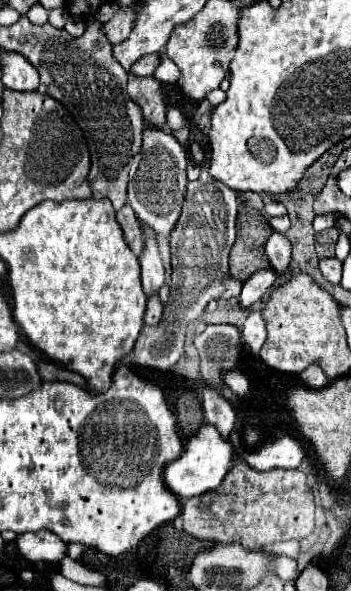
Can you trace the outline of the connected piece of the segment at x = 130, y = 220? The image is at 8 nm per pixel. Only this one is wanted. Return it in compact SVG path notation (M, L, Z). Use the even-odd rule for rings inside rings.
M126 204L122 210L116 212L116 220L120 222L122 232L124 232L124 238L126 238L128 246L132 248L132 252L134 252L136 256L142 256L142 246L144 246L142 224L140 224L140 220L136 218L134 210Z

